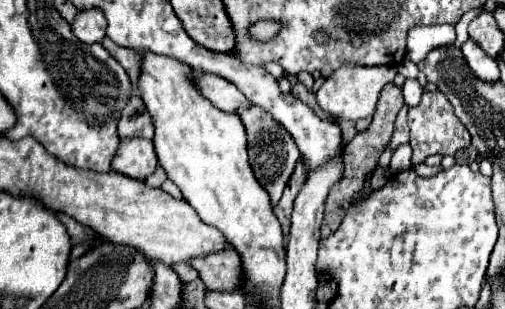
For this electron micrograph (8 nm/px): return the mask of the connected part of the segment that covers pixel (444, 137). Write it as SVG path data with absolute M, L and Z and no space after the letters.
M424 93L420 105L410 107L408 111L408 125L410 125L410 147L412 147L412 167L426 161L428 155L440 153L440 155L454 155L458 149L464 149L470 145L470 133L460 123L460 119L454 115L454 109L450 101L444 97L444 93Z

